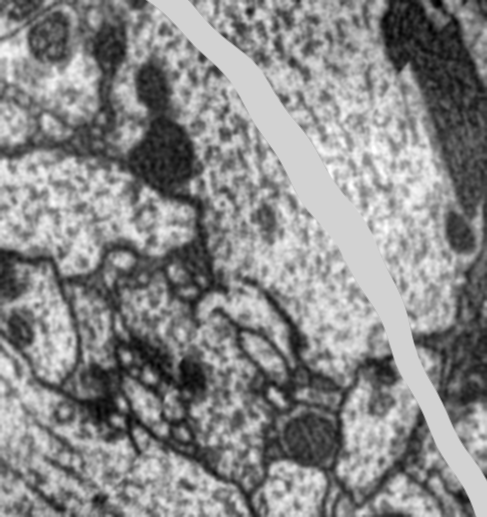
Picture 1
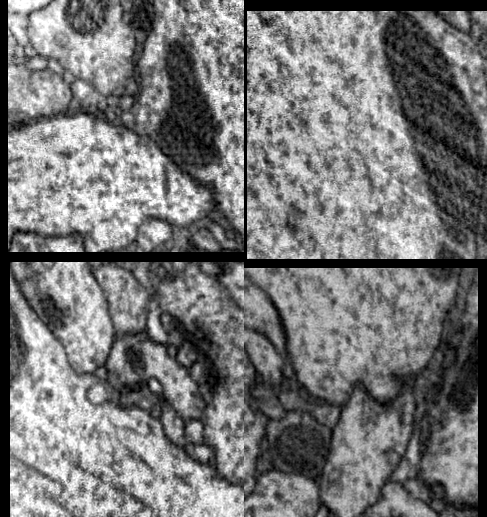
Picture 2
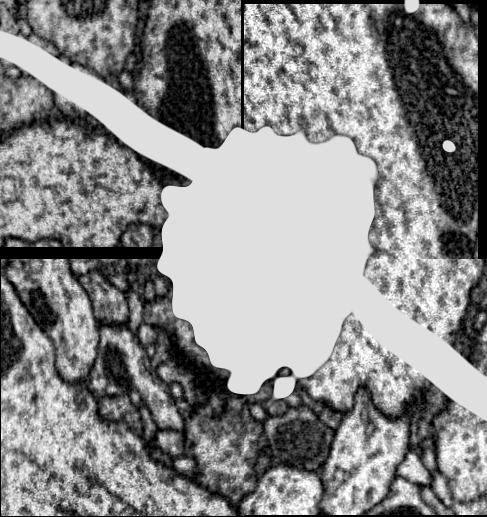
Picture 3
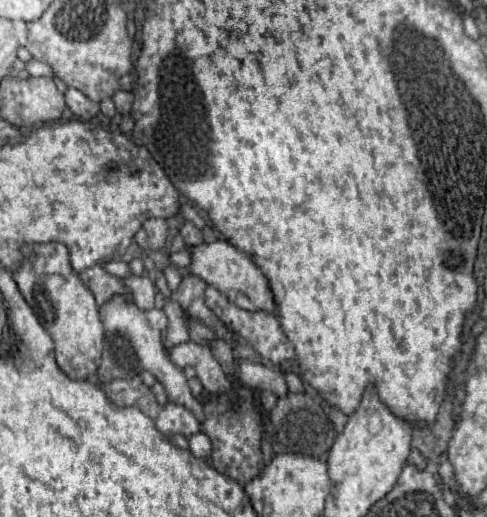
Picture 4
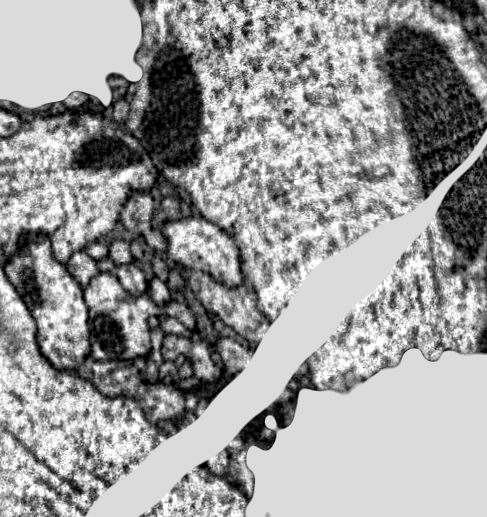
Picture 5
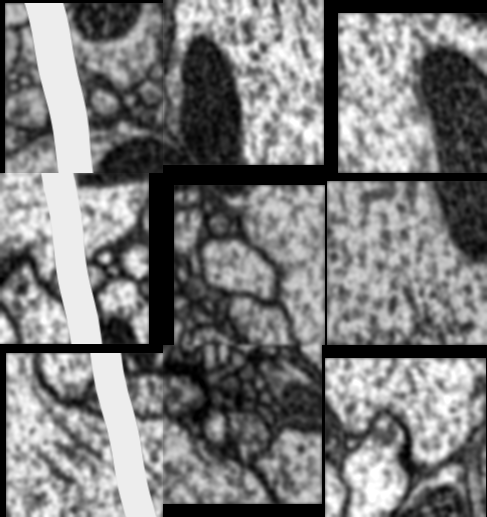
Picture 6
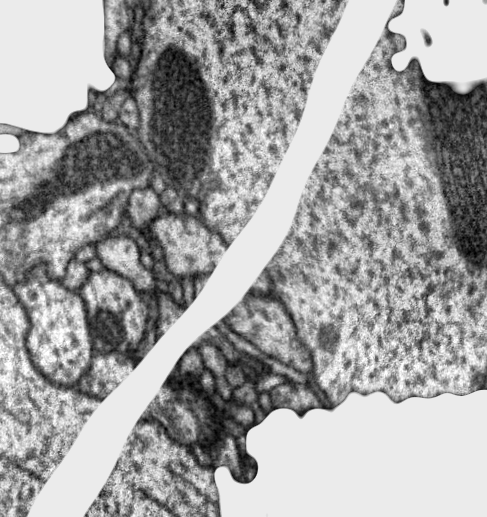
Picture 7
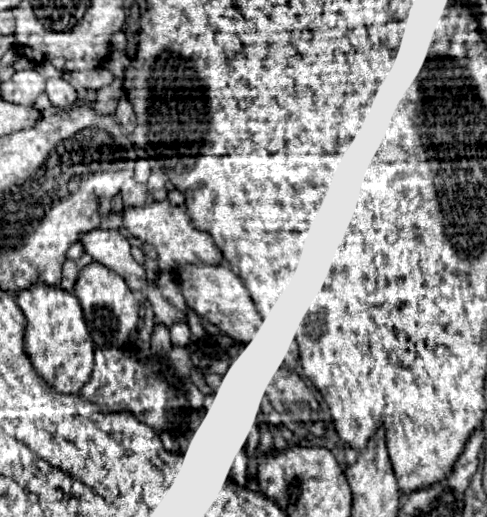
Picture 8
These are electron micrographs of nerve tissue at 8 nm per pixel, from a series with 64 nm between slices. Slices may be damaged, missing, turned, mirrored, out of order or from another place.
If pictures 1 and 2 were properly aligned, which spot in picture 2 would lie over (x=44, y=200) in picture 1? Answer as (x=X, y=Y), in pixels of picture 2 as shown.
(x=77, y=171)

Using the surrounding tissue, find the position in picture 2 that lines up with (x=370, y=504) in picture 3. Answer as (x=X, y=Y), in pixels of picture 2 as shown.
(x=368, y=505)

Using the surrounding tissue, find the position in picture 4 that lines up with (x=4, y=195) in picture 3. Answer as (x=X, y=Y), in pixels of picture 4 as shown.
(x=16, y=194)

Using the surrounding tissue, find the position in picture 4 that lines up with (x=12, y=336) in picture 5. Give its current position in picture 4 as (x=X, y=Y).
(x=26, y=351)

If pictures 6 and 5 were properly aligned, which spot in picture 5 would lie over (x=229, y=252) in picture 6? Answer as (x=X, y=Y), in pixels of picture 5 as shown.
(x=183, y=226)

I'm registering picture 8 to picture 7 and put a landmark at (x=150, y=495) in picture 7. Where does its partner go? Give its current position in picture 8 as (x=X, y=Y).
(x=116, y=476)

